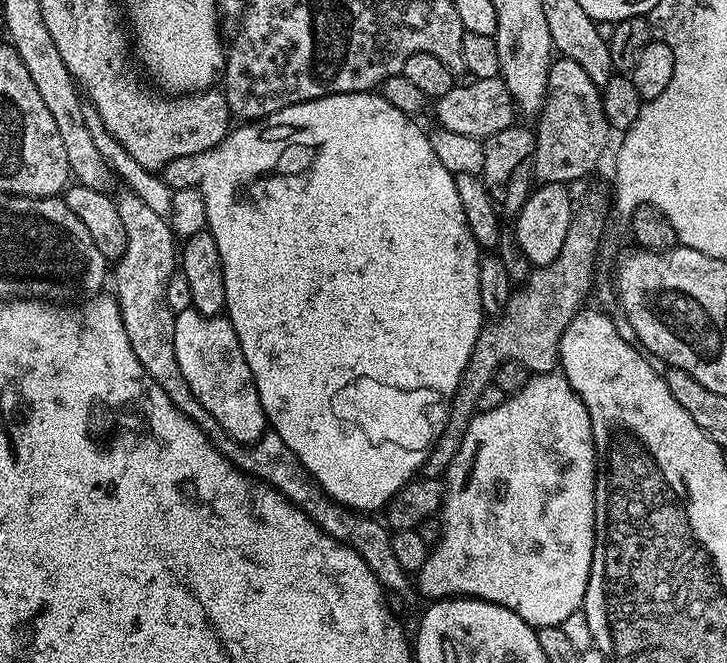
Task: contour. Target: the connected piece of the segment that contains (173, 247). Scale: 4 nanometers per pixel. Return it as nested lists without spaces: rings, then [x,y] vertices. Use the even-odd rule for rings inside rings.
[[[125,195],[116,200],[116,206],[118,218],[122,218],[122,226],[126,230],[126,250],[114,264],[114,298],[120,303],[124,333],[126,338],[130,338],[130,346],[134,348],[134,354],[138,356],[138,362],[144,367],[146,374],[150,374],[150,378],[158,382],[173,406],[200,425],[205,432],[215,433],[216,423],[194,398],[190,386],[186,386],[186,378],[182,378],[182,370],[178,370],[178,358],[174,358],[176,317],[166,302],[166,282],[170,282],[170,274],[178,268],[177,237],[165,217],[150,210],[138,196]]]

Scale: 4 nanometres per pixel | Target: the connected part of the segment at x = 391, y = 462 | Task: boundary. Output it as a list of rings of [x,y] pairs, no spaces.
[[[376,90],[330,94],[317,100],[291,104],[277,112],[269,112],[267,116],[259,120],[241,123],[239,125],[241,128],[233,127],[217,148],[211,148],[209,152],[199,152],[186,158],[174,158],[174,162],[170,162],[162,170],[162,179],[171,189],[196,188],[206,202],[207,231],[212,233],[214,242],[218,242],[218,254],[222,254],[222,270],[224,271],[224,285],[226,286],[226,302],[224,303],[226,315],[229,322],[234,326],[234,334],[238,334],[238,346],[242,346],[246,366],[250,366],[252,371],[252,377],[258,390],[258,398],[262,402],[265,421],[270,425],[271,431],[276,432],[278,438],[282,438],[282,442],[286,446],[290,446],[290,450],[294,450],[298,462],[302,462],[302,466],[308,471],[309,476],[319,482],[320,489],[341,508],[349,509],[357,514],[376,514],[387,508],[389,502],[400,493],[402,486],[409,484],[421,471],[429,449],[440,439],[444,423],[448,420],[448,410],[452,406],[452,397],[456,395],[458,382],[462,378],[462,370],[466,370],[466,362],[470,362],[474,342],[480,337],[480,329],[486,323],[486,315],[482,308],[478,288],[482,249],[476,243],[474,234],[470,234],[470,226],[466,226],[466,214],[462,210],[462,201],[458,199],[456,177],[453,172],[446,170],[446,166],[442,166],[429,133],[424,133],[412,120],[415,119],[409,113],[398,110],[398,106],[390,106],[390,102],[386,102],[386,98]]]

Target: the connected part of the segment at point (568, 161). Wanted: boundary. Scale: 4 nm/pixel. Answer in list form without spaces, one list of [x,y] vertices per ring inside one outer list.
[[[565,56],[553,59],[548,71],[544,104],[538,113],[540,125],[534,128],[536,137],[534,176],[537,181],[568,186],[571,185],[571,180],[580,180],[595,170],[596,163],[603,158],[604,151],[608,148],[608,135],[610,135],[606,114],[602,110],[601,91],[601,85],[590,82],[590,74],[586,74],[586,70],[582,70],[582,66],[578,66],[578,62]]]

